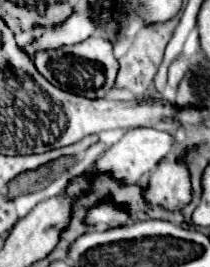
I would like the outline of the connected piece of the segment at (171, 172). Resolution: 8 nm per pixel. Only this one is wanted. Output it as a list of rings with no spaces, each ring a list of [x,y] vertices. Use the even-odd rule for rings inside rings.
[[[161,161],[149,175],[145,197],[167,209],[183,209],[191,201],[189,171],[177,161]]]

